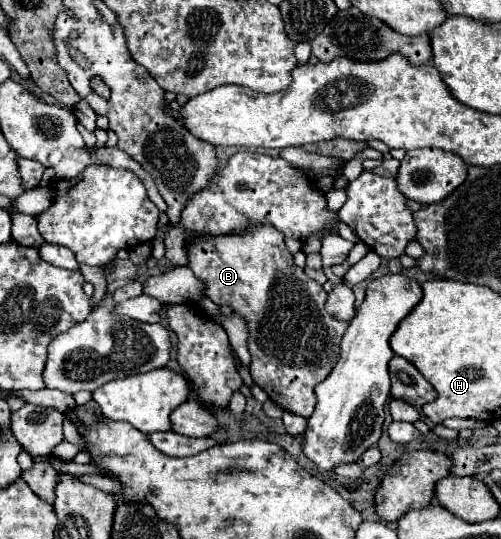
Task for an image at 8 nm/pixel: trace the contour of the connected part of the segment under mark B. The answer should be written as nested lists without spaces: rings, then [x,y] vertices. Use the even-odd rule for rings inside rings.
[[[252,224],[244,232],[230,232],[224,236],[192,236],[188,242],[188,266],[194,276],[204,282],[206,296],[218,306],[230,306],[248,326],[248,352],[252,356],[250,374],[254,382],[288,412],[308,418],[316,406],[314,386],[322,382],[340,354],[340,338],[346,332],[348,322],[340,322],[324,310],[324,288],[308,278],[302,268],[292,260],[284,244],[284,234],[268,224]]]

